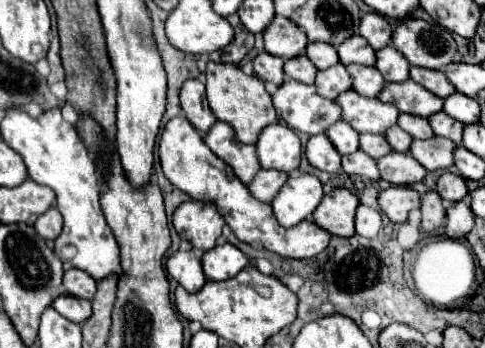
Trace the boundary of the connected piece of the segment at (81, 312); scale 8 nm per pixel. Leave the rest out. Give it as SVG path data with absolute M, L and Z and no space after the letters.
M63 294L63 296L55 298L55 302L51 306L59 314L63 314L65 318L69 318L71 322L77 322L77 324L85 322L91 316L91 302L83 300L83 298L77 298L77 296Z

